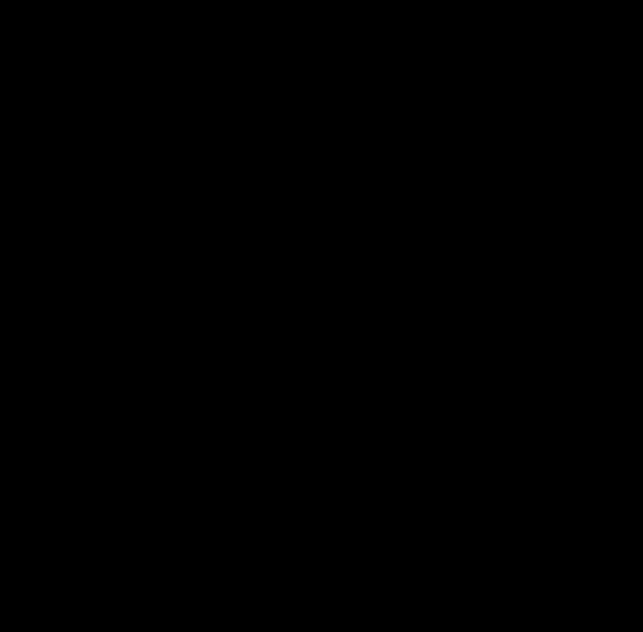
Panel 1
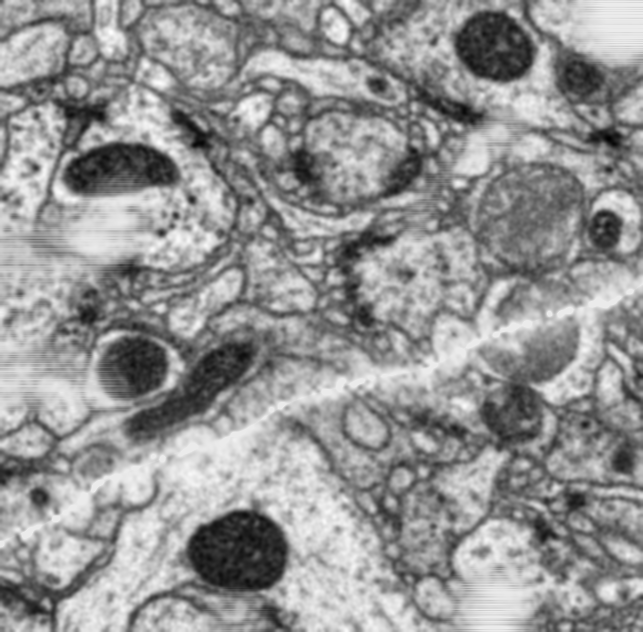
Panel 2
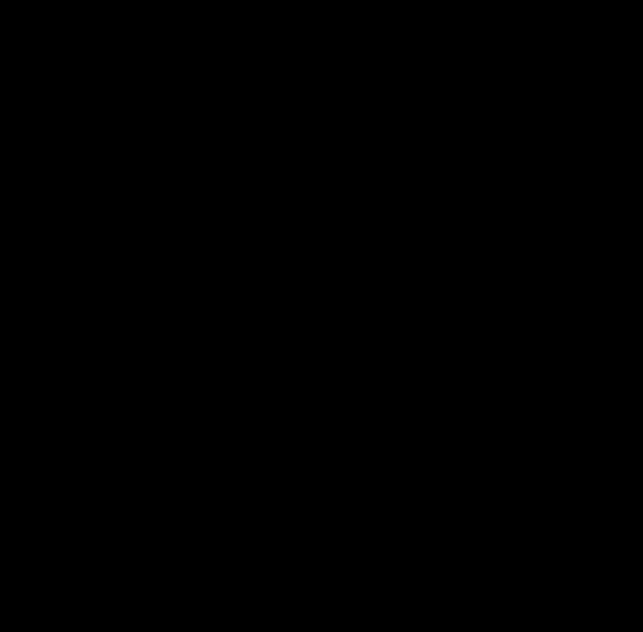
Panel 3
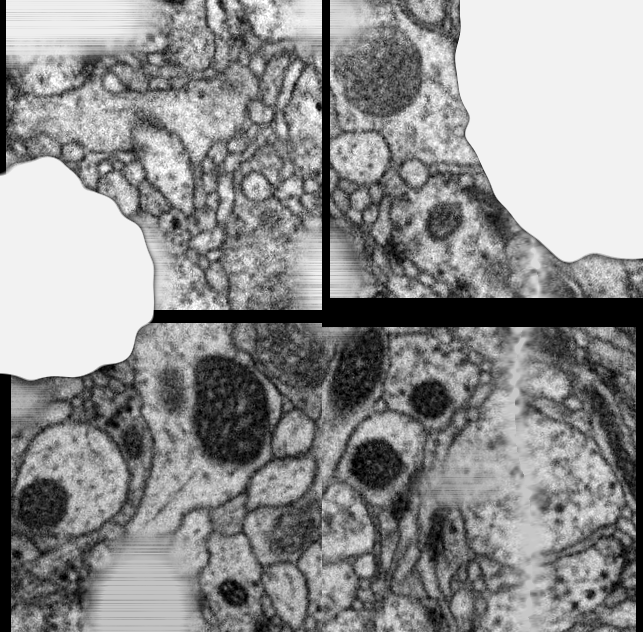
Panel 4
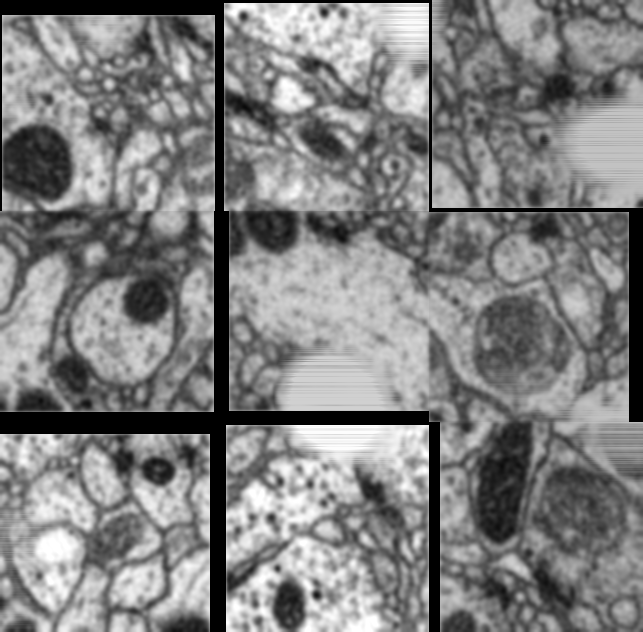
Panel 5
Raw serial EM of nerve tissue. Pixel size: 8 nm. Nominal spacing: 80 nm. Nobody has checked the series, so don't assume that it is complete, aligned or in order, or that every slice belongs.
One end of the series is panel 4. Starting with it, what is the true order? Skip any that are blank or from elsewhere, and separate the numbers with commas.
4, 5, 2

